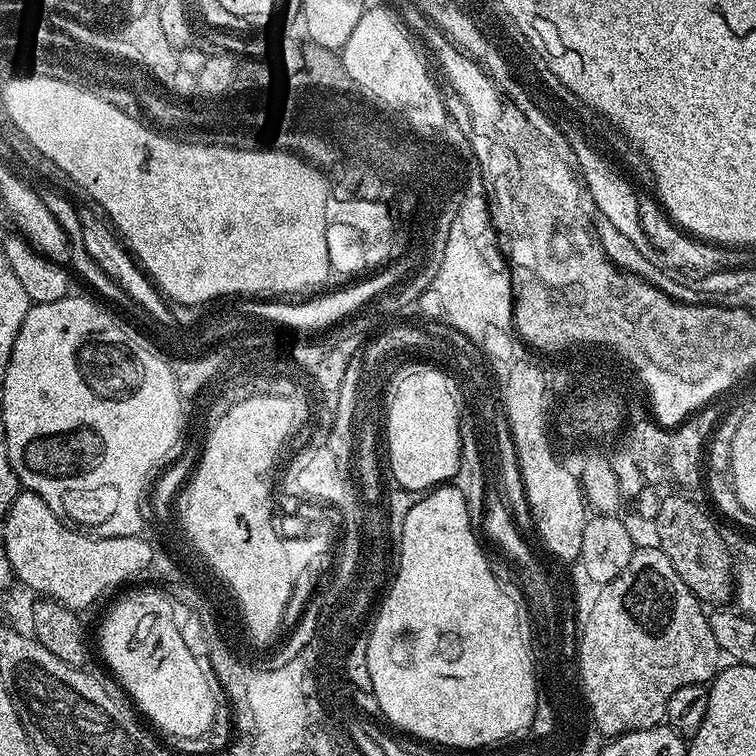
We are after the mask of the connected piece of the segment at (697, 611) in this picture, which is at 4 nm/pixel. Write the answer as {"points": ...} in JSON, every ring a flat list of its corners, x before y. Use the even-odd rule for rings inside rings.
{"points":[[659,546,651,547,637,547,632,553,626,570,622,570,622,574,618,574,618,578,614,578,597,591,600,593,594,596,591,603,587,605,588,617,582,620,582,627,578,632,578,684,582,689,583,703,590,713,591,723,592,720,596,723,597,730,604,735,604,738,621,736,634,730,646,730,661,723,665,719,670,694,674,694,674,690,682,690,682,686,694,686,695,684,707,685,715,677,722,664,720,661,722,653,718,642,715,641,714,634,711,633,705,609,697,600,696,595,686,586,686,582,682,582,682,578,678,578,678,570,674,570,674,566,670,566,670,558,666,558,664,551]]}

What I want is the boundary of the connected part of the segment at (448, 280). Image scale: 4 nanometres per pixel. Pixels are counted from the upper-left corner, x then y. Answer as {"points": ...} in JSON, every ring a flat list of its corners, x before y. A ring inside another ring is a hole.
{"points":[[496,225,478,236,472,234,450,234,446,243,444,261,437,276,429,284,427,295,438,298,439,310,430,314,431,319,454,324,481,351,488,356,494,354,501,362,512,358,513,350,522,348,518,339,516,322,512,318,512,270,494,270,486,260,486,254,499,250,502,245,496,235]]}

